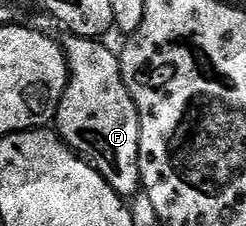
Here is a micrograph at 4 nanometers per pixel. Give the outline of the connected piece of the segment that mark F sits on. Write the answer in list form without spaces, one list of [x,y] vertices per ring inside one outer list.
[[[71,35],[65,39],[60,45],[66,55],[70,80],[58,103],[56,131],[73,152],[102,175],[116,194],[133,198],[142,188],[138,165],[140,122],[136,102],[124,86],[119,53],[105,48],[101,39],[86,40]]]

